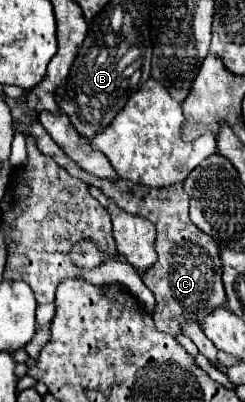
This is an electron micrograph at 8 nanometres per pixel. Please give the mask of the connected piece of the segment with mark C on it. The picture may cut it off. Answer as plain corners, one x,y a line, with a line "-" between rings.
22,115
18,119
18,125
20,125
24,135
30,135
30,137
36,139
36,147
44,155
52,157
72,177
78,177
86,185
94,185
94,187
102,189
104,195
108,199
114,199
114,203
122,211
126,211
130,215
144,217
144,219
148,219
156,225
156,231
158,231
158,237
156,237
158,261
154,263
154,267
150,267
148,271
142,273
144,285
156,297
156,309
152,313
156,329
176,337
176,335
182,335
182,327
180,327
178,319
186,319
186,321
192,321
192,323
200,325
200,317
204,317
204,313
208,313
208,309
226,307
226,293
224,293
224,285
222,285
220,247
210,235
202,233
190,221
190,217
188,217
188,195
182,189
182,183
154,189
154,187
146,187
146,185
140,185
140,183
124,181
124,179
118,179
116,183
112,183
108,179
98,179
98,177
90,175
88,171
80,169
70,157
66,157
66,153
52,141
52,137
46,133
46,129
40,125
38,119

